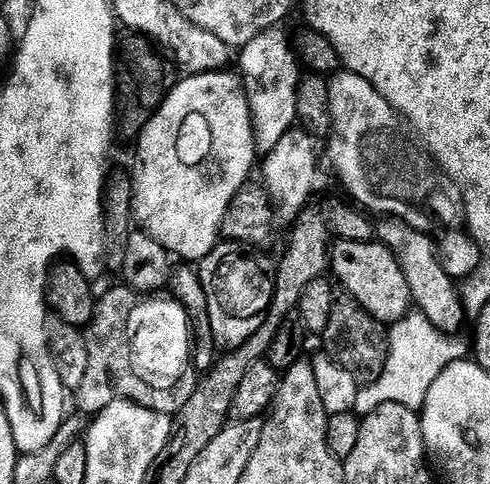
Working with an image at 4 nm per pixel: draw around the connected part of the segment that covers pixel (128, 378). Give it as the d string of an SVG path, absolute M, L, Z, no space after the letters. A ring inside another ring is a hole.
M123 286L123 288L114 288L111 292L101 293L98 300L98 308L94 312L92 322L86 325L84 329L84 342L88 346L88 371L84 374L84 382L80 382L80 386L76 390L76 396L78 396L78 404L83 413L96 414L100 410L104 410L104 406L108 406L112 402L117 400L131 400L134 404L144 406L148 410L153 412L165 412L167 414L177 414L182 411L182 408L178 405L180 398L184 396L192 398L192 394L198 388L198 381L200 379L199 373L195 372L192 363L192 329L190 326L190 319L186 313L186 308L182 304L179 304L177 300L171 298L166 294L143 294L141 292L134 291L129 286Z

